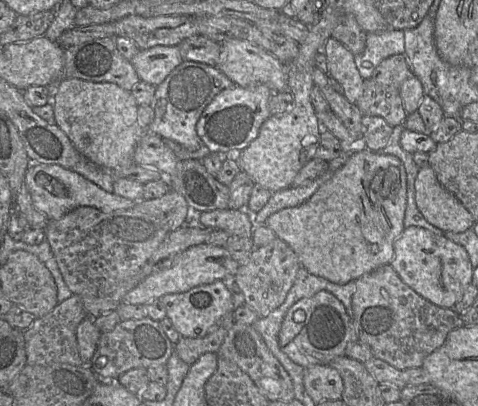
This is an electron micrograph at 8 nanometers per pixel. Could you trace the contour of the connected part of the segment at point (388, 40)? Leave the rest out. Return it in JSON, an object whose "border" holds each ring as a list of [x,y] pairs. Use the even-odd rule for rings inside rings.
{"border":[[[389,28],[382,32],[367,33],[366,46],[362,53],[355,55],[355,64],[377,67],[379,63],[395,54],[404,54],[404,30]],[[361,60],[365,60],[361,64]]]}

